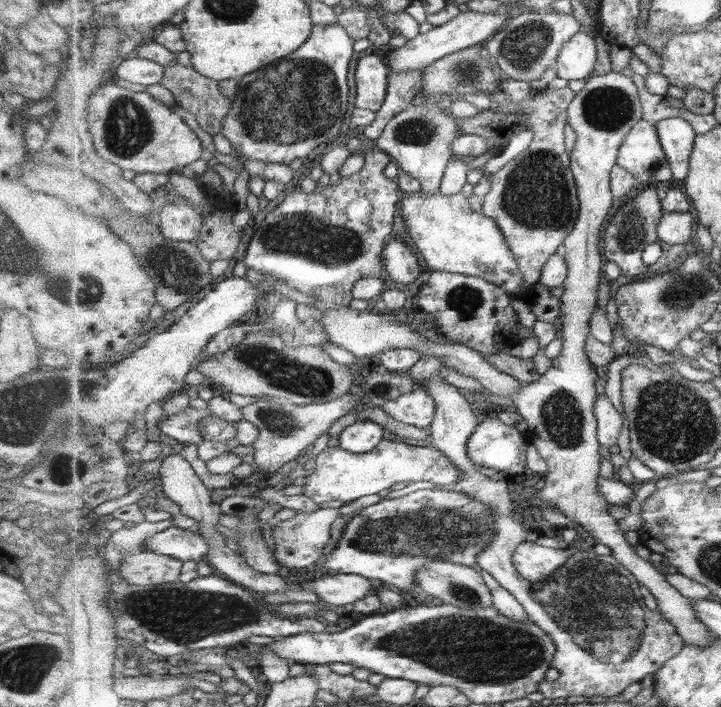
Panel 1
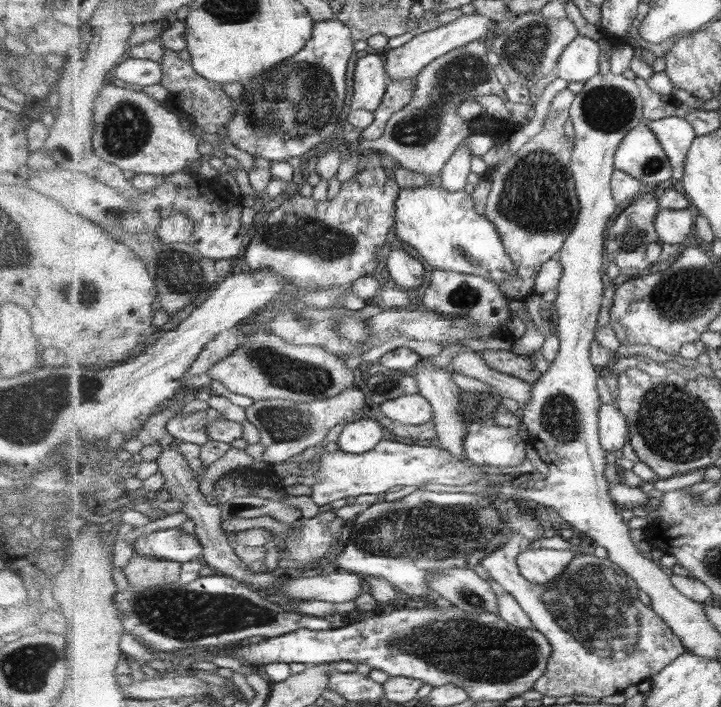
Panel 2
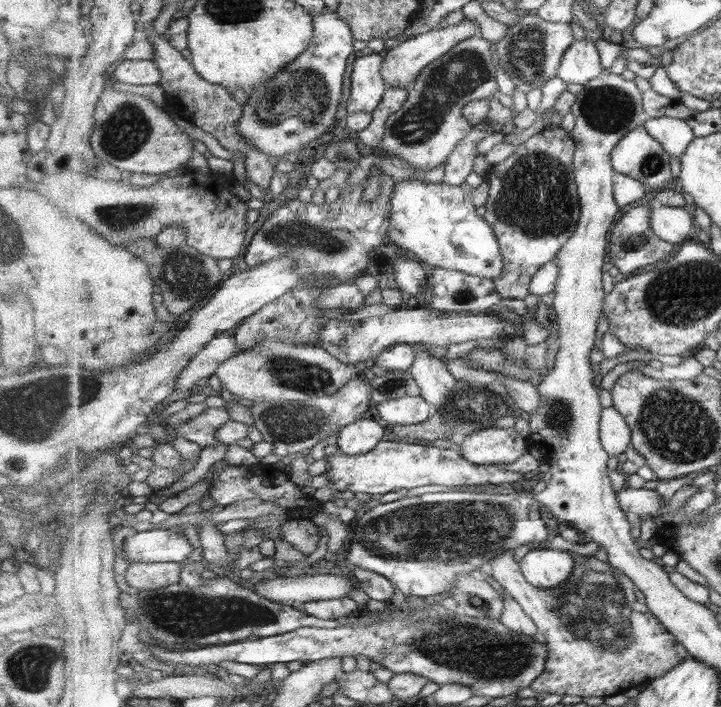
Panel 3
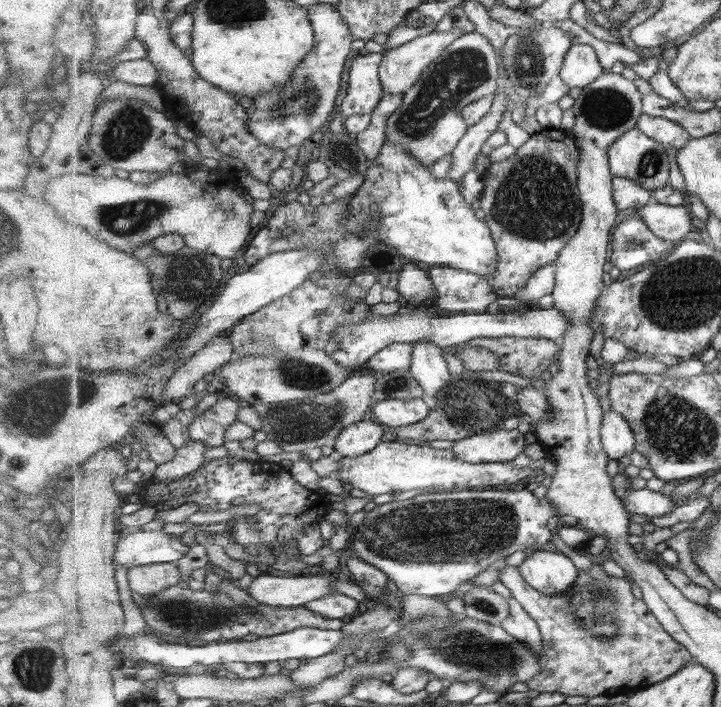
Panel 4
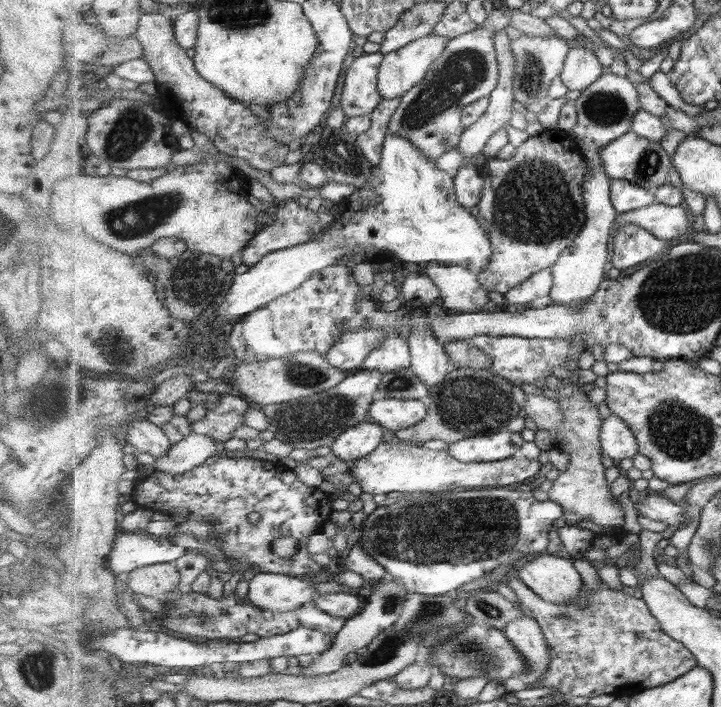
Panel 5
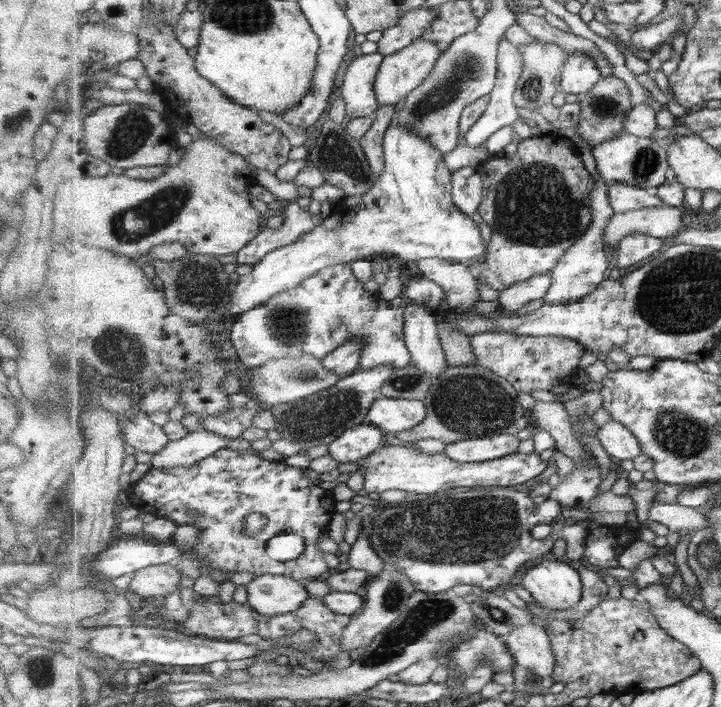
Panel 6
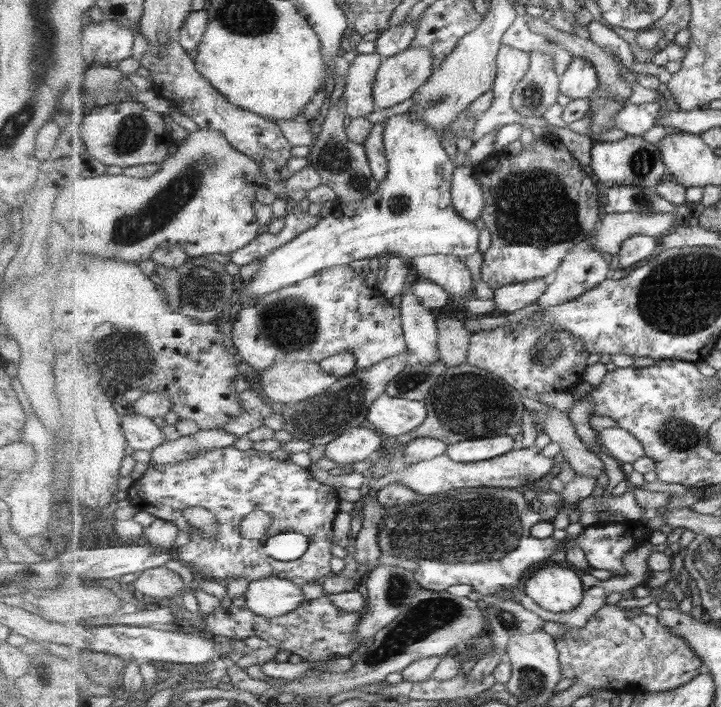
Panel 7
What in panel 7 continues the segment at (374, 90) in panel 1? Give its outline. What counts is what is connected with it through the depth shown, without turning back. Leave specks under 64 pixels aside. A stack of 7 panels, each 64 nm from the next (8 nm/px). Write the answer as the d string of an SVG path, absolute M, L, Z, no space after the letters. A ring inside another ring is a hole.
M357 54L347 73L344 94L350 119L366 117L379 110L374 99L374 82L384 58L374 54Z

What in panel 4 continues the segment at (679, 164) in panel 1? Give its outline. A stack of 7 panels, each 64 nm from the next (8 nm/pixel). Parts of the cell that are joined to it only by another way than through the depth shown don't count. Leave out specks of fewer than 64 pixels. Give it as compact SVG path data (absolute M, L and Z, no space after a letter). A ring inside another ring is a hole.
M643 113L636 128L667 147L672 145L678 151L691 139L686 128L678 122L650 114Z

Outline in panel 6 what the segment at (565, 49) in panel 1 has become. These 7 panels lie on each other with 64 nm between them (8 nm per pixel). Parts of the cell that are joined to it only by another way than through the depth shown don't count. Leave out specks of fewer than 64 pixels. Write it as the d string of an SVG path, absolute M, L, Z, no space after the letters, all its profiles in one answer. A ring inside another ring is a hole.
M576 53L568 57L559 81L561 90L575 94L578 100L588 96L590 90L601 81L602 74L589 55Z

